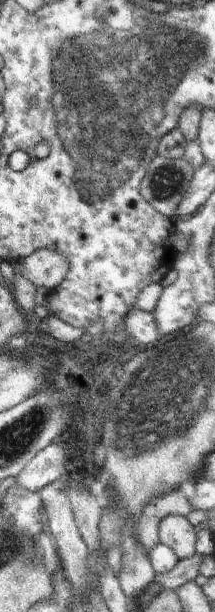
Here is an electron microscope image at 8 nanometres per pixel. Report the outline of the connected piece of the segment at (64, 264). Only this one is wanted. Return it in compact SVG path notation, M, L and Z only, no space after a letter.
M37 249L20 261L22 274L36 288L56 289L68 273L70 261L50 249Z

